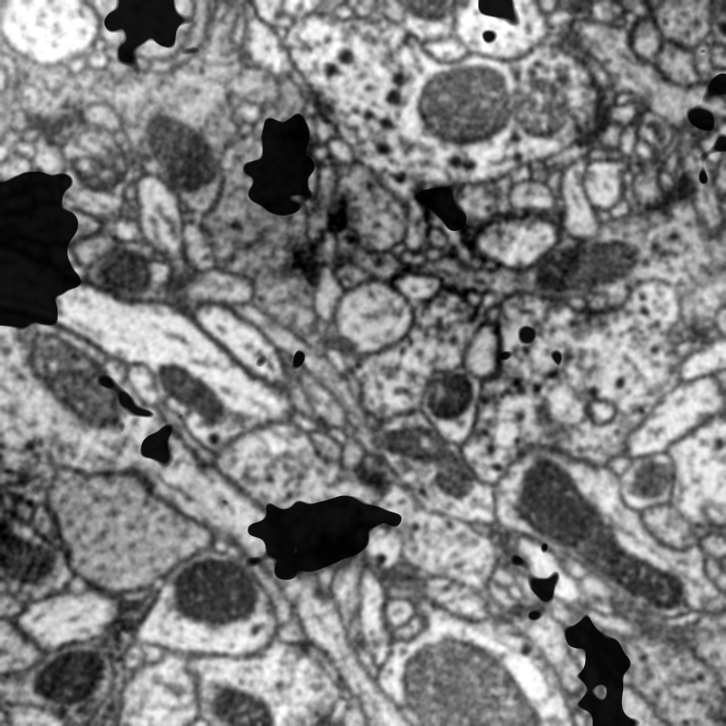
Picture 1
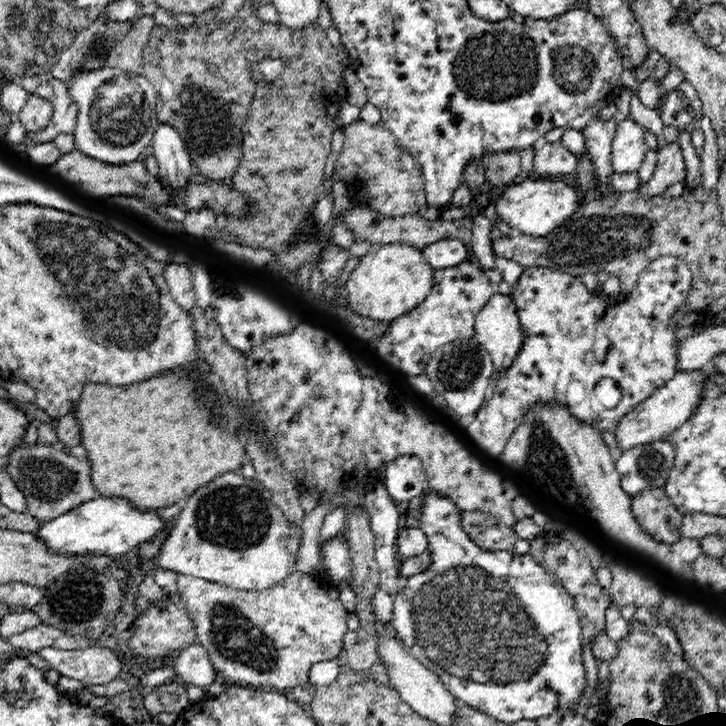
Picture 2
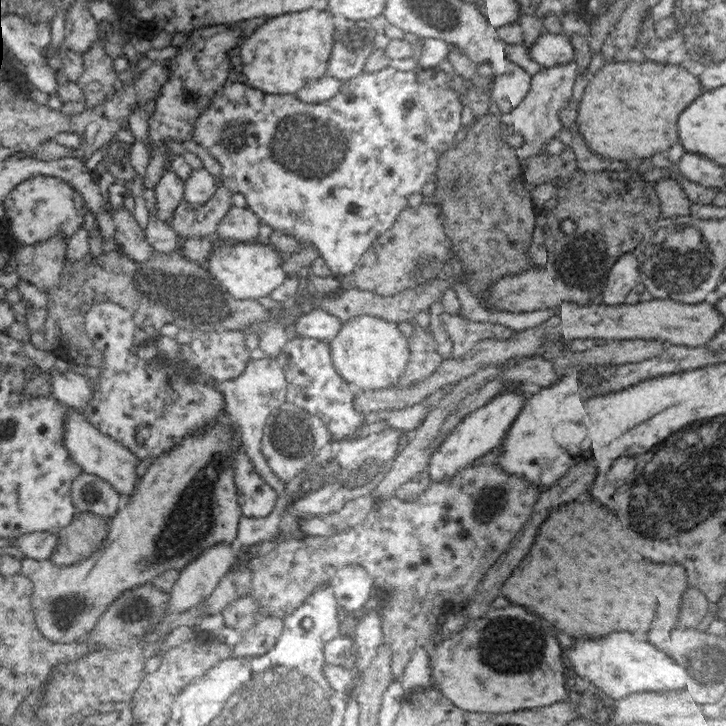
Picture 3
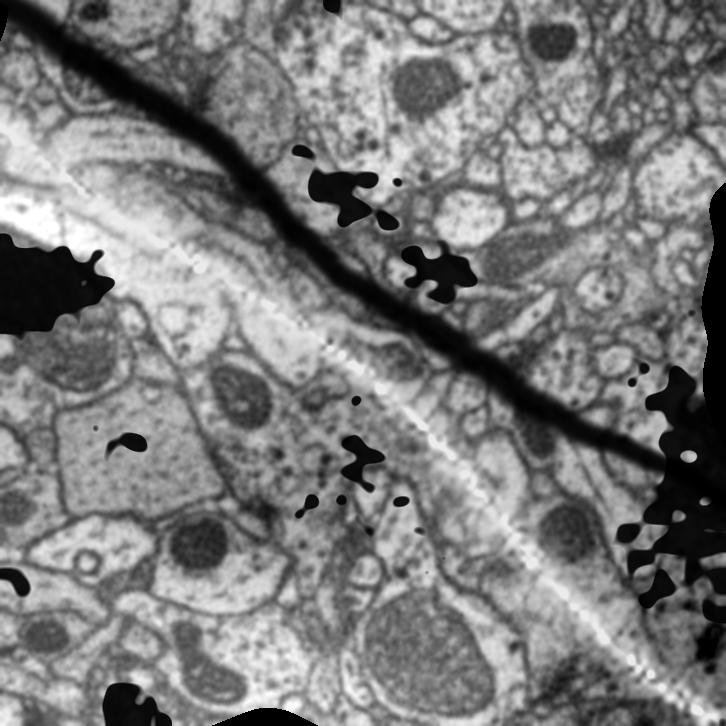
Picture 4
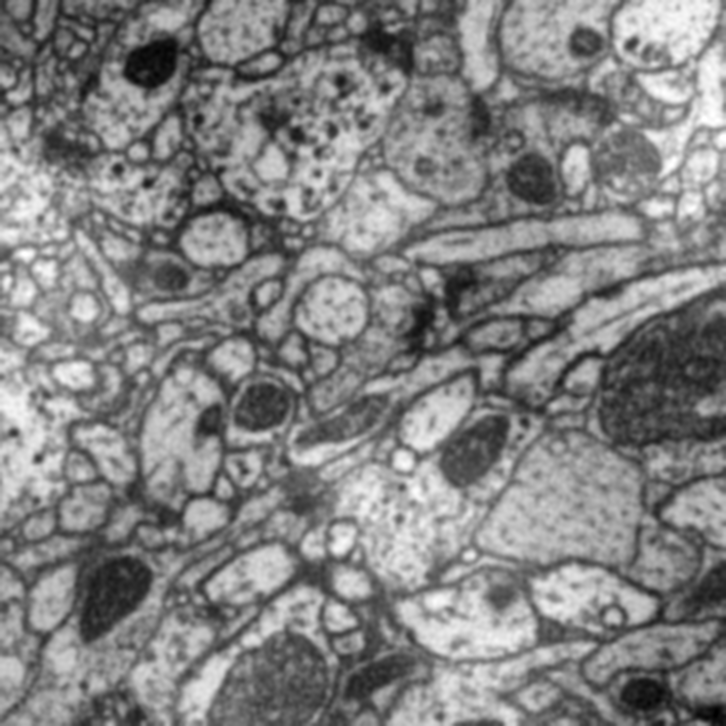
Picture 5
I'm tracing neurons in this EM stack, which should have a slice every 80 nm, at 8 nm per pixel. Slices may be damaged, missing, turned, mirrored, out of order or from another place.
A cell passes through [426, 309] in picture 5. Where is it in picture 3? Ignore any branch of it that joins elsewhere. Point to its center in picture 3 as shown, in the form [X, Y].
[423, 355]

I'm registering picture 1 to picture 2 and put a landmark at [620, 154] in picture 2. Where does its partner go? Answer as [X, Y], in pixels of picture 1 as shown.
[593, 187]

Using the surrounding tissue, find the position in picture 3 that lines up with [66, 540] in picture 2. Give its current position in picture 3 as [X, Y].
[675, 688]

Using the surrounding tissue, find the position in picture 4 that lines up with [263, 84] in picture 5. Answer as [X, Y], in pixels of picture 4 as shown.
[431, 56]

